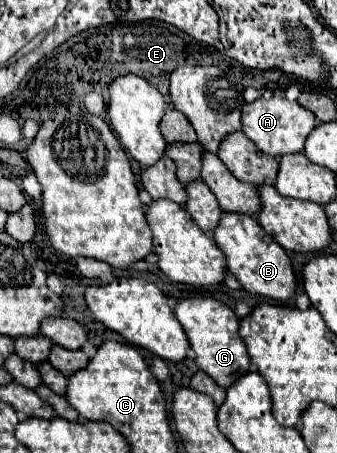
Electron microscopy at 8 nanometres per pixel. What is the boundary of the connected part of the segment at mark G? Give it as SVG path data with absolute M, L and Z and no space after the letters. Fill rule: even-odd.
M183 298L175 306L175 316L191 342L195 364L207 372L221 388L229 388L239 376L249 370L249 354L239 336L239 320L231 308L215 298Z

